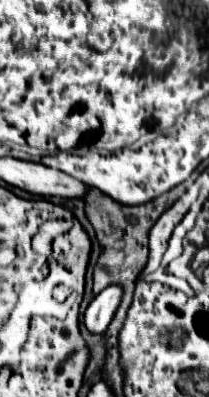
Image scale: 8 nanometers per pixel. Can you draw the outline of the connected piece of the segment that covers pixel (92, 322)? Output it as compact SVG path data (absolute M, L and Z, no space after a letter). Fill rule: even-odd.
M120 286L104 288L86 308L84 324L90 334L104 334L120 304Z

